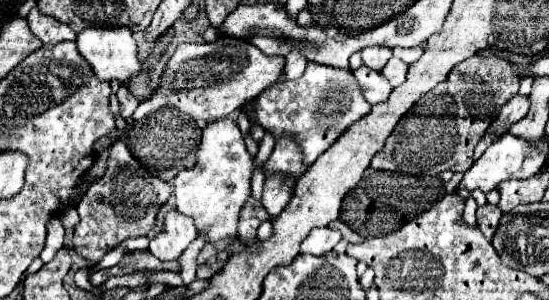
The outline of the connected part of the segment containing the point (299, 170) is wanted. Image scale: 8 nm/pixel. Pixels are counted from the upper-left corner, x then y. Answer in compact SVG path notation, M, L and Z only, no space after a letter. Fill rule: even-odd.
M283 137L277 141L269 161L263 165L263 171L265 173L289 173L295 179L299 179L305 173L305 165L301 159L303 155L301 155L299 145L293 139Z

